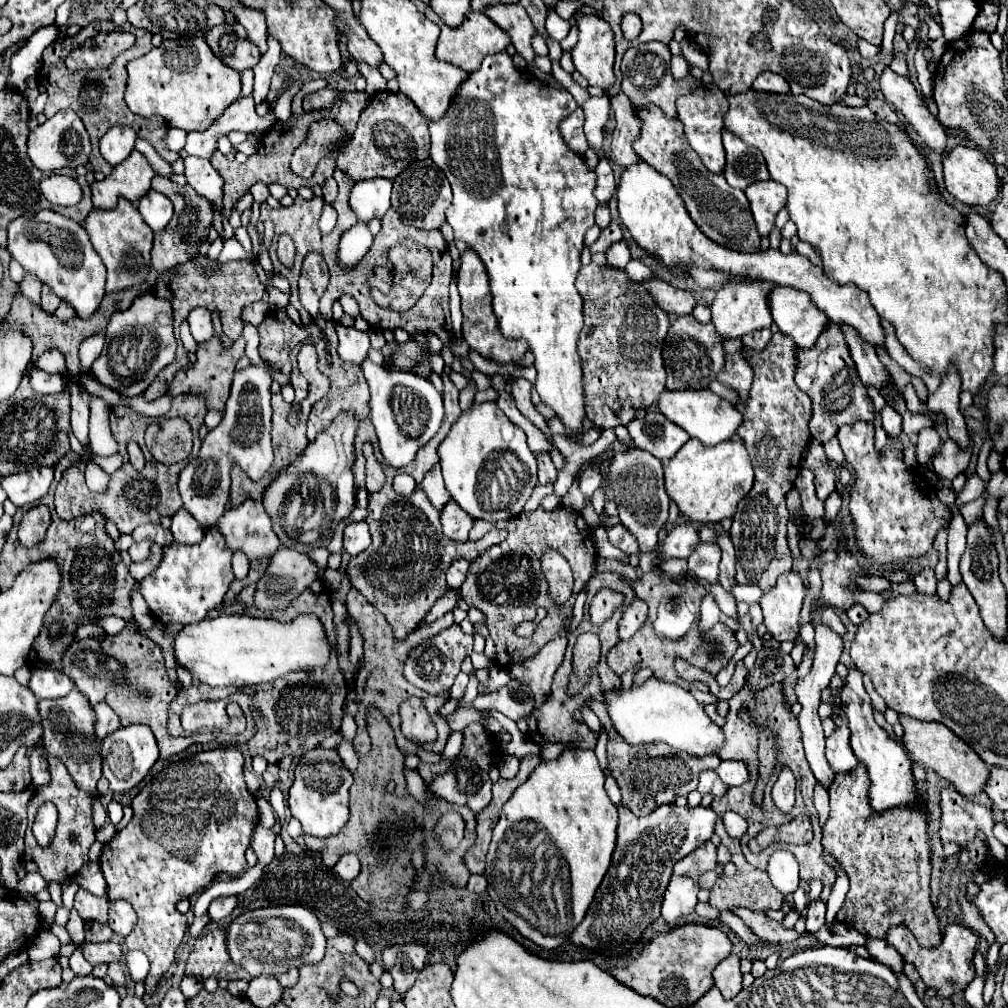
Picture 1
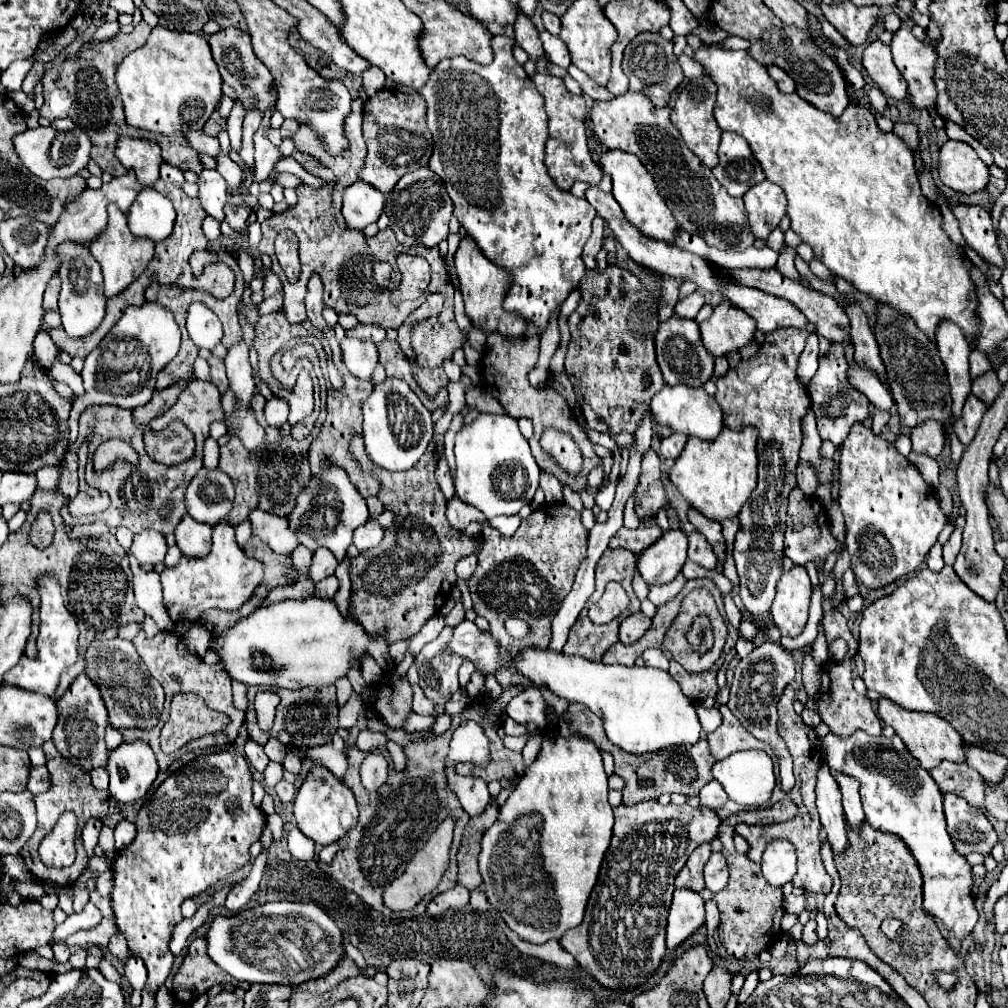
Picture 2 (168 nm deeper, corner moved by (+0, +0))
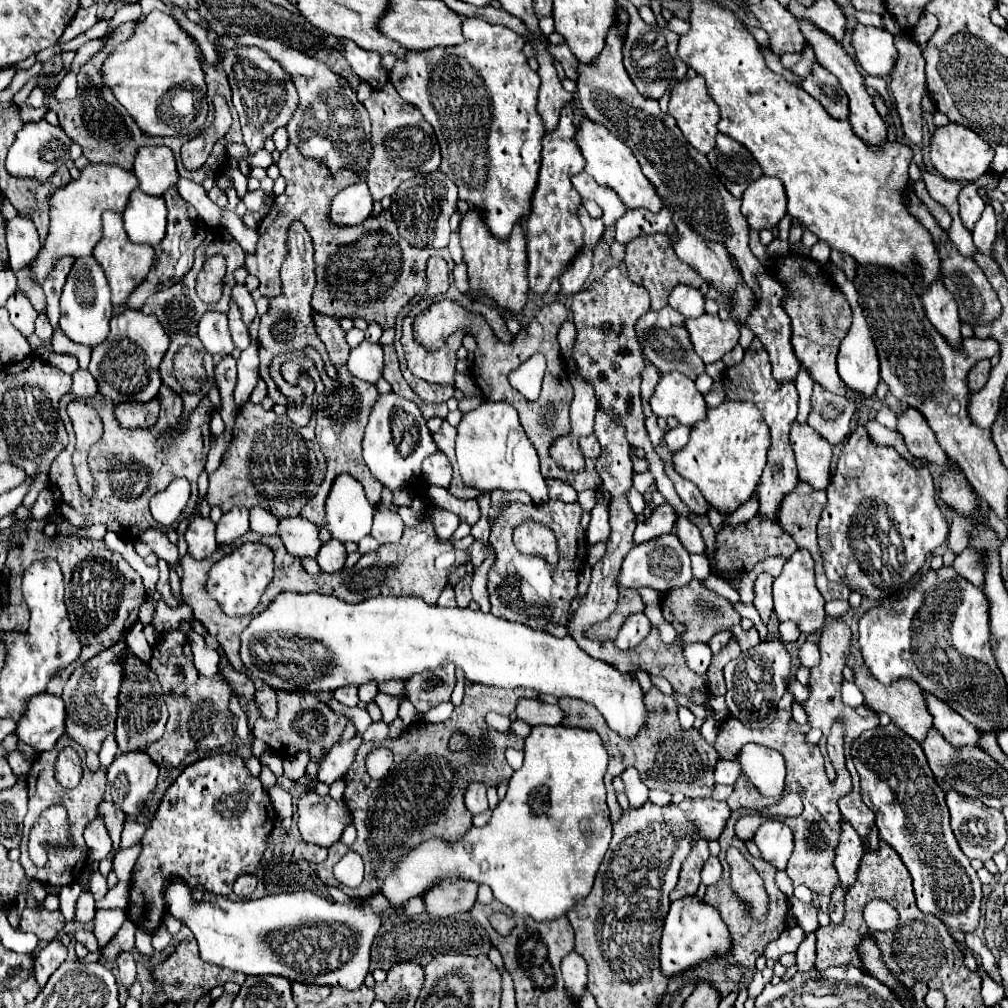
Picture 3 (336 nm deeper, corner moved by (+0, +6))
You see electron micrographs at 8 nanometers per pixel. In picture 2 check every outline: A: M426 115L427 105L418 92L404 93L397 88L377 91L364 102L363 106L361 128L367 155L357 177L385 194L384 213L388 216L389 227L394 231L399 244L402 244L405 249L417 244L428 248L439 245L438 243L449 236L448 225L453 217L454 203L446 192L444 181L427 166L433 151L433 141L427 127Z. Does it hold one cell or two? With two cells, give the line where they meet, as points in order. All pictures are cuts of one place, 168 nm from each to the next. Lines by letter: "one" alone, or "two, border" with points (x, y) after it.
A: two, border (426, 166), (424, 165), (416, 170), (407, 172), (385, 194)

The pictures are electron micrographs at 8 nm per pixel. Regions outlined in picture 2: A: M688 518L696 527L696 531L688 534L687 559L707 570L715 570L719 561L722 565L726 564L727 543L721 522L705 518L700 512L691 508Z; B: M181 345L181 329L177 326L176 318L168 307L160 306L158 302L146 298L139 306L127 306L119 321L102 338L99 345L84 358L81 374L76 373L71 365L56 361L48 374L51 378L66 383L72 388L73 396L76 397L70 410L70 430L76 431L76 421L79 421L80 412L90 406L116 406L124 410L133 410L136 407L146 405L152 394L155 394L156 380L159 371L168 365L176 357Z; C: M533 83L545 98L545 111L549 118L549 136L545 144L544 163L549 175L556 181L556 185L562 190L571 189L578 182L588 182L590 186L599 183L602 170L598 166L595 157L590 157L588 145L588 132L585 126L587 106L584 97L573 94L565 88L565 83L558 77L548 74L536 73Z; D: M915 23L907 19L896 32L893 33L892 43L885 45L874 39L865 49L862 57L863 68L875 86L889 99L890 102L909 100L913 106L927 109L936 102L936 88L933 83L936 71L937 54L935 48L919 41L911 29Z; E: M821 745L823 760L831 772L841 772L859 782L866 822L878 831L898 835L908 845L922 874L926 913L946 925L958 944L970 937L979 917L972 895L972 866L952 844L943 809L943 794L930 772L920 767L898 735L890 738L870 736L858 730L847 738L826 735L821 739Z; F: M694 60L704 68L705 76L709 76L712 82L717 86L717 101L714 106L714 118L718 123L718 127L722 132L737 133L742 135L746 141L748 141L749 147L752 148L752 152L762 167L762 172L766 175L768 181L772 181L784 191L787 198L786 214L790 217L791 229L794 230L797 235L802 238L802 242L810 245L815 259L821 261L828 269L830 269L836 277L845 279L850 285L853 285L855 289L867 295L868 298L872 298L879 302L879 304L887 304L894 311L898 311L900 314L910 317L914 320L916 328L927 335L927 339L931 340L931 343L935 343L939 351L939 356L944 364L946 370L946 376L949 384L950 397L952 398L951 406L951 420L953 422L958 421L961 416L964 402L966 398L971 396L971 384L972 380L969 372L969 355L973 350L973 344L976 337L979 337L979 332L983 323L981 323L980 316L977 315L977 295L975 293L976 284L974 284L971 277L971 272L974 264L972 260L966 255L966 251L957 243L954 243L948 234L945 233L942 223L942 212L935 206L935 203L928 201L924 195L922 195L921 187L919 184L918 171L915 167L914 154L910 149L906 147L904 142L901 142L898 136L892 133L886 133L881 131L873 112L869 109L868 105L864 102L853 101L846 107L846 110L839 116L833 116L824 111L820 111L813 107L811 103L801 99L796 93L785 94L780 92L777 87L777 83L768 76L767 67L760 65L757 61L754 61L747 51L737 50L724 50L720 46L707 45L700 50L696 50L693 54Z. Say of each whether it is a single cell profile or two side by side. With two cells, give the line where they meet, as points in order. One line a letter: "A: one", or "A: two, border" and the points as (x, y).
A: two, border (696, 530), (709, 542), (718, 561)
B: two, border (81, 374), (84, 393), (76, 398)
C: one
D: two, border (889, 45), (893, 63), (907, 84), (909, 99)
E: one
F: two, border (935, 342), (935, 333), (939, 325), (944, 320), (949, 320), (961, 329), (971, 345)

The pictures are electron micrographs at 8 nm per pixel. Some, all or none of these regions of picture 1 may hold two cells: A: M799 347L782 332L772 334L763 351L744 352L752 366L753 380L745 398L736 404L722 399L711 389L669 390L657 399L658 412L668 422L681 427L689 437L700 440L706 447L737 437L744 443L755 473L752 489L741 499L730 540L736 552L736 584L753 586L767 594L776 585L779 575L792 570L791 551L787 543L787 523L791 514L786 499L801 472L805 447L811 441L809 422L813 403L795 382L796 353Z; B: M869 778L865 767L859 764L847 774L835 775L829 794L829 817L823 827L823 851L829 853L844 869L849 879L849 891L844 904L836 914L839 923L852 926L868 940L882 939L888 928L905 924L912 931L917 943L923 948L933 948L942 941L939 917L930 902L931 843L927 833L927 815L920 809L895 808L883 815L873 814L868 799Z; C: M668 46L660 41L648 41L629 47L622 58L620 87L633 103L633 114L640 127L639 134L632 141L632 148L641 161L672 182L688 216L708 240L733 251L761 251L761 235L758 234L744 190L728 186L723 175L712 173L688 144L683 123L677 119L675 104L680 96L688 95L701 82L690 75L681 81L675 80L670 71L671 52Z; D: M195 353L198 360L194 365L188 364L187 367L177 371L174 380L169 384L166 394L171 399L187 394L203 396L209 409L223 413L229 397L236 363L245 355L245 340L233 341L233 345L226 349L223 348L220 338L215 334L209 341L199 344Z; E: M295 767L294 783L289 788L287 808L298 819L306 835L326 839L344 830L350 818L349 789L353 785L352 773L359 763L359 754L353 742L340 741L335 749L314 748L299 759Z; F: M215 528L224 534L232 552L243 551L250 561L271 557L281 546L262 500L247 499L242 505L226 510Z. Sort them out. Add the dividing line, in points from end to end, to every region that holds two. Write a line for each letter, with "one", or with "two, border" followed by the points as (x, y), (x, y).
A: two, border (734, 404), (733, 406), (741, 414), (742, 418), (735, 431), (736, 436)
B: one
C: two, border (633, 106), (653, 102), (670, 118), (676, 118)
D: one
E: two, border (335, 749), (339, 758), (351, 773)
F: one

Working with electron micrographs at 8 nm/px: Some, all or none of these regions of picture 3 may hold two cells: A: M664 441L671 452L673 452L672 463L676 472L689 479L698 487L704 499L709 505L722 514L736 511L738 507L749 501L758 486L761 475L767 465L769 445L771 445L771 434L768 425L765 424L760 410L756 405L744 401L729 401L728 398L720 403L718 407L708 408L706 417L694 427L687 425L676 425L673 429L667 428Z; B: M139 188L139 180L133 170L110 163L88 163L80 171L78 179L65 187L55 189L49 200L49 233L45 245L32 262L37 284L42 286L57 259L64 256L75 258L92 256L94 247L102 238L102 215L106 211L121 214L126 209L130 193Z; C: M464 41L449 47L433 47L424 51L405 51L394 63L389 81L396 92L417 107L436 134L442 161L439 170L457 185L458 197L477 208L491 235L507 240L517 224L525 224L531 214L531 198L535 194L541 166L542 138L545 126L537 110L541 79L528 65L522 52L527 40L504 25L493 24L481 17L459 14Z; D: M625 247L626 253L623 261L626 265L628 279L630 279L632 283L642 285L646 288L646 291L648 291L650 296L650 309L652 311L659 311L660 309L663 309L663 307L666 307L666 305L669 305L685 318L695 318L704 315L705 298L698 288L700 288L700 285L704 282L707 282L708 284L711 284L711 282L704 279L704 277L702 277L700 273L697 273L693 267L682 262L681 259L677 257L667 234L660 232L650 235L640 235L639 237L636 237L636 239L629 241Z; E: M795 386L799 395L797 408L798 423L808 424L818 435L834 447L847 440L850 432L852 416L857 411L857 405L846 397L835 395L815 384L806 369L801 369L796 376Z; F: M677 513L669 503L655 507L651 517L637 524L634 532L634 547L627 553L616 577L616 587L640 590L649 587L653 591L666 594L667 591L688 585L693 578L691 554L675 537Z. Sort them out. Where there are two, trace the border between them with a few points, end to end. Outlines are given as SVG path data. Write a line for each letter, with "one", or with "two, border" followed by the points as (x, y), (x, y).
A: two, border (691, 427), (687, 442), (682, 448), (673, 452)
B: one
C: one
D: two, border (697, 288), (688, 284), (678, 284), (668, 295), (667, 302), (669, 304)
E: two, border (815, 384), (812, 387), (810, 396), (810, 410), (806, 417), (807, 423)
F: two, border (673, 533), (661, 534), (655, 538), (634, 544)

